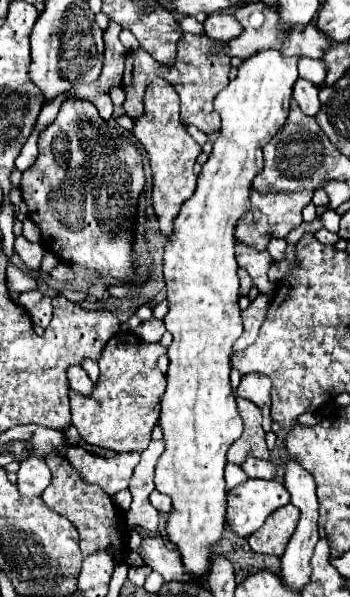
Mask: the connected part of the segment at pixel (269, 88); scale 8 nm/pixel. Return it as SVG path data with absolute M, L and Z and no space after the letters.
M276 48L260 50L246 58L238 66L238 76L218 92L214 110L222 118L220 136L202 166L194 196L182 204L174 220L174 234L164 250L164 280L170 302L164 324L174 340L168 348L168 386L160 412L166 450L156 464L156 490L172 498L174 512L166 532L192 576L208 572L210 546L222 538L226 452L242 434L242 418L230 388L232 346L242 334L234 228L248 212L252 178L262 170L262 148L288 118L298 60L298 56L286 58Z

